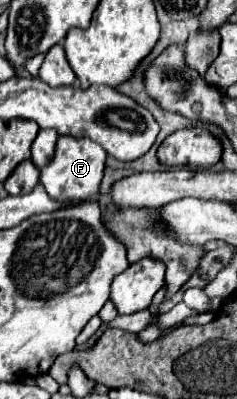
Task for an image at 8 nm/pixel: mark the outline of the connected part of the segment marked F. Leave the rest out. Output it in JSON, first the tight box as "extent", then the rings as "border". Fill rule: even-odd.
{"extent":[40,135,106,201],"border":[[[62,135],[56,143],[54,159],[42,169],[40,183],[58,201],[92,199],[98,193],[98,187],[100,187],[100,181],[104,175],[104,161],[106,161],[106,151],[102,145],[94,143],[88,137],[78,139],[72,135]]]}

